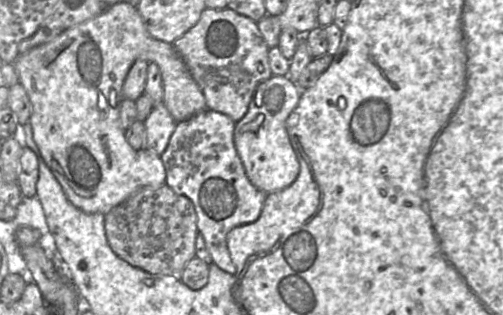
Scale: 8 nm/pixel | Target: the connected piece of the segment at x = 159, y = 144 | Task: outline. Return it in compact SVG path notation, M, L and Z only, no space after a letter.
M163 102L155 105L145 124L145 148L162 155L176 128L177 122Z

